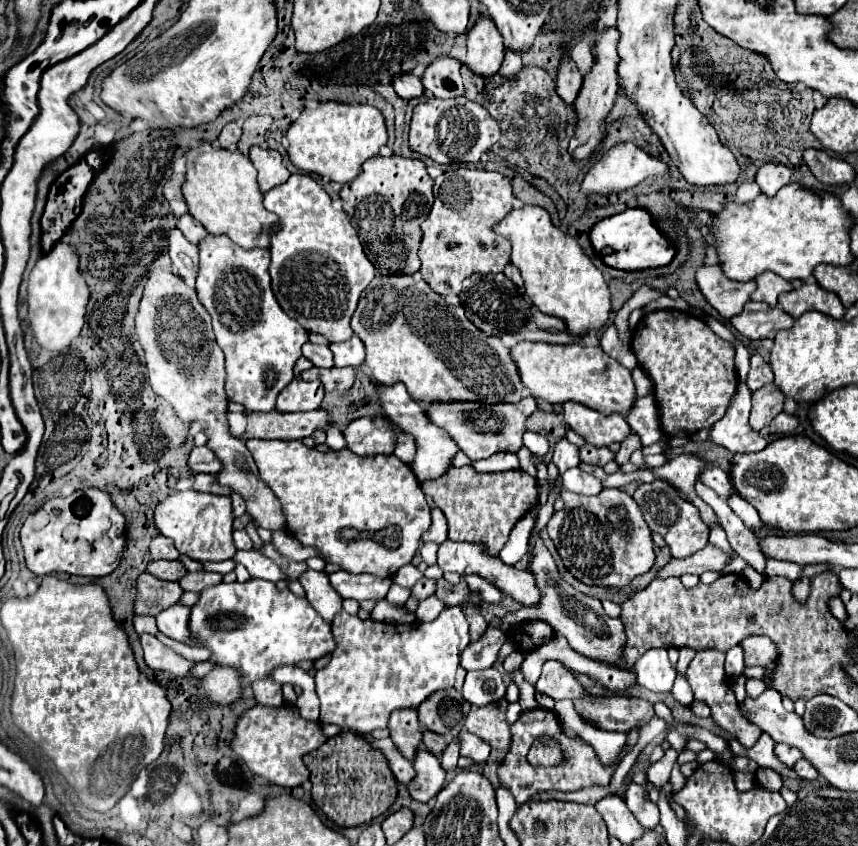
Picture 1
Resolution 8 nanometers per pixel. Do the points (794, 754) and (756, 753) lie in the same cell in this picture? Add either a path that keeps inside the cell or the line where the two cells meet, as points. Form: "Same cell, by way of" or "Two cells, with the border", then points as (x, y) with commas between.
Two cells, with the border (776, 743), (776, 745), (774, 745), (774, 755), (776, 755), (776, 757), (784, 765), (788, 766), (789, 768), (792, 768)

